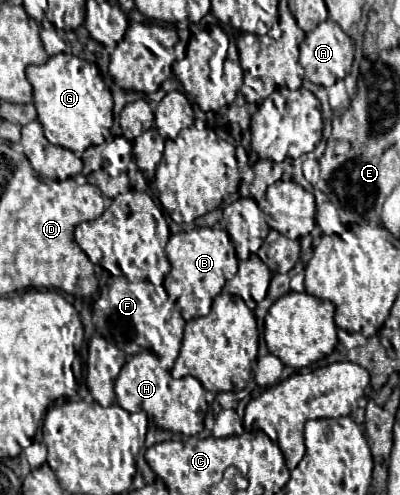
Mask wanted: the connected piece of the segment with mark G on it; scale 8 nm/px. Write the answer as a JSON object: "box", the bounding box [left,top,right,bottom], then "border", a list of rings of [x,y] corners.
{"box":[27,54,113,156],"border":[[[57,54],[57,56],[51,56],[41,66],[29,66],[27,68],[27,80],[33,86],[33,104],[37,108],[39,122],[45,130],[45,138],[51,144],[63,146],[63,148],[75,152],[78,156],[81,156],[89,146],[103,144],[107,140],[109,128],[113,124],[113,98],[111,98],[111,92],[103,82],[99,68],[93,62],[89,62],[89,65],[84,64],[87,60],[81,63],[82,60],[83,58],[79,60],[79,57],[71,56],[71,54]]]}

